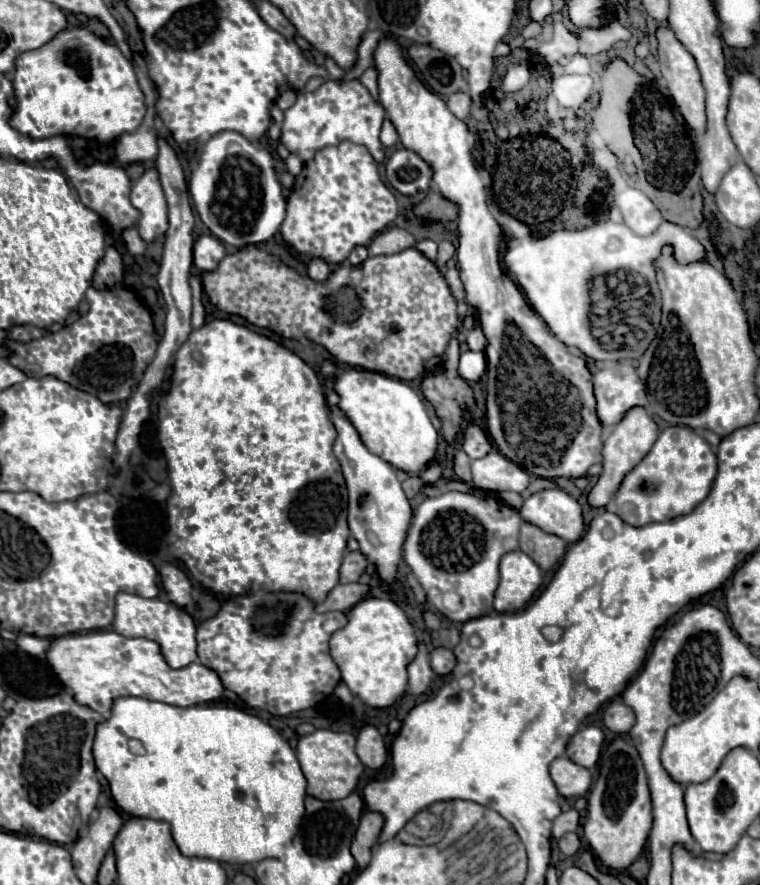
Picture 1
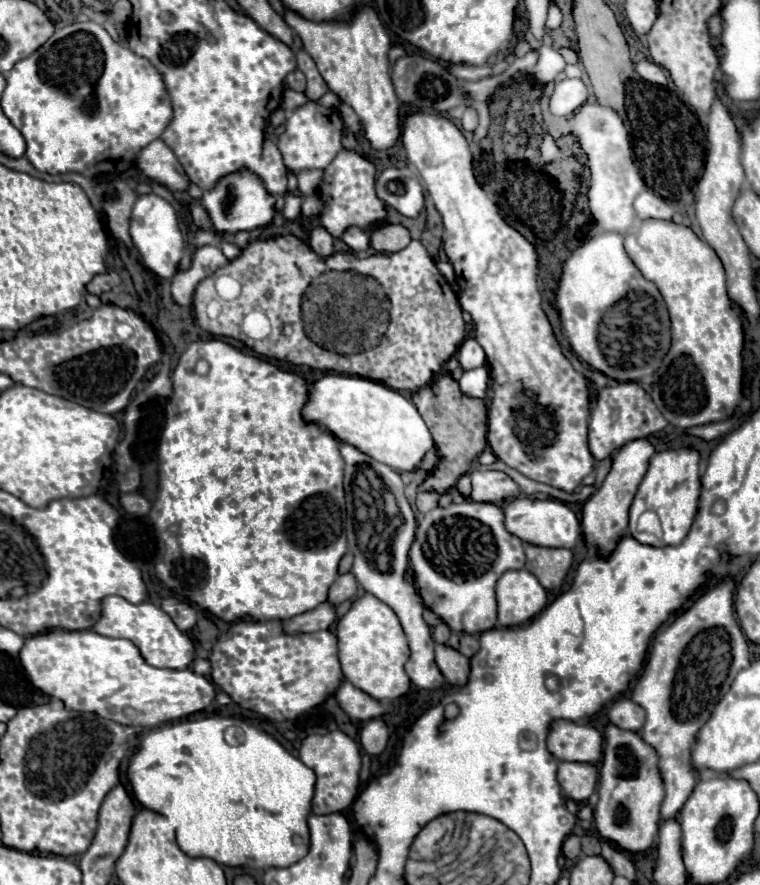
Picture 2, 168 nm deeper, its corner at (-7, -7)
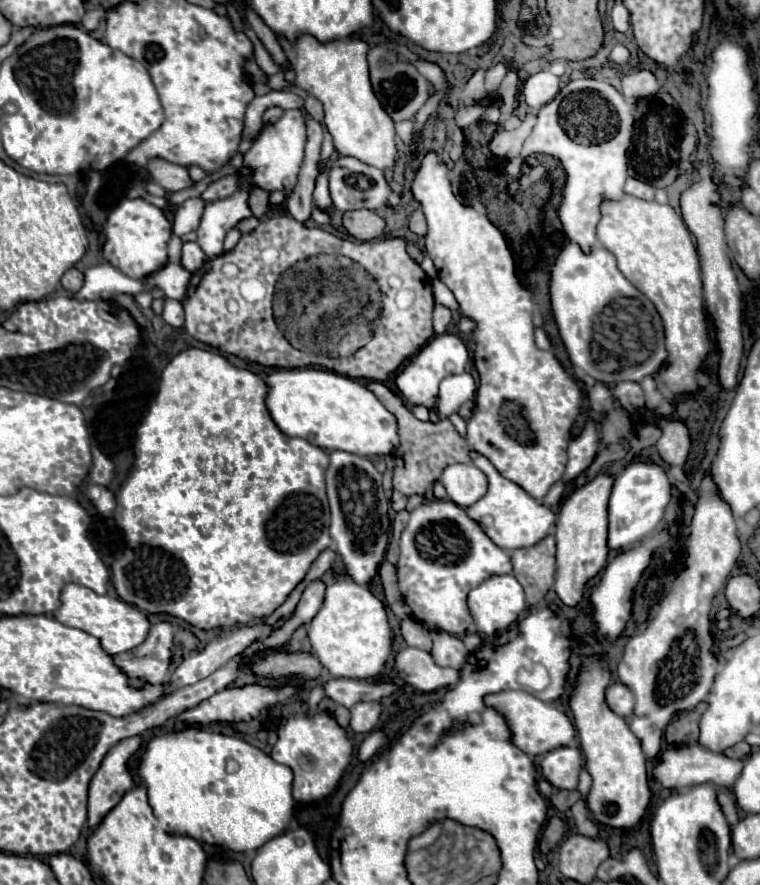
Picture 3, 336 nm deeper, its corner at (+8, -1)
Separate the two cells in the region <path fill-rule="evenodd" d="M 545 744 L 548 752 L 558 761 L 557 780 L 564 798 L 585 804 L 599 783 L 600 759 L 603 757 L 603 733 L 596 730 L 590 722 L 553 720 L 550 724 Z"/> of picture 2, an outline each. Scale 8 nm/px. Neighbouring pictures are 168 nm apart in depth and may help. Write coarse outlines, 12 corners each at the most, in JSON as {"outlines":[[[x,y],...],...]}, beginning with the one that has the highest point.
{"outlines":[[[553,720],[545,744],[558,763],[603,757],[588,721]],[[560,762],[564,798],[585,804],[599,783],[598,765]]]}

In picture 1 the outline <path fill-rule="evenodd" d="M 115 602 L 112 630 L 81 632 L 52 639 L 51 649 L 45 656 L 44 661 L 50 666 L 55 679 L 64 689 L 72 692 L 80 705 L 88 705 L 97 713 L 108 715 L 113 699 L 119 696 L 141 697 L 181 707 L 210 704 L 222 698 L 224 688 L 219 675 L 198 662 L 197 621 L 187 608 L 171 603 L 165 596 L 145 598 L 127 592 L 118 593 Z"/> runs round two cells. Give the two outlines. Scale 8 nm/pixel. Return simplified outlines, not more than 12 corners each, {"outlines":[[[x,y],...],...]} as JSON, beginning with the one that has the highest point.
{"outlines":[[[121,592],[112,630],[161,646],[173,669],[198,662],[187,608]],[[114,630],[52,639],[44,661],[80,705],[135,696],[189,707],[224,694],[194,662]]]}

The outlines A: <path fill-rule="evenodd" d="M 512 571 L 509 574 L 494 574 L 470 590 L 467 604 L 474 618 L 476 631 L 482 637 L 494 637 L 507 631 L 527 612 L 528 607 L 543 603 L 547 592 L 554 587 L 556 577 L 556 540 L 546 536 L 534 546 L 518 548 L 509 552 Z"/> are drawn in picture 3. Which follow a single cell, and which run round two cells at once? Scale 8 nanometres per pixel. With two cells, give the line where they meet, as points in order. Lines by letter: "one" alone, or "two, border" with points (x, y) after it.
A: two, border (509, 573), (523, 588), (525, 603), (528, 606)

